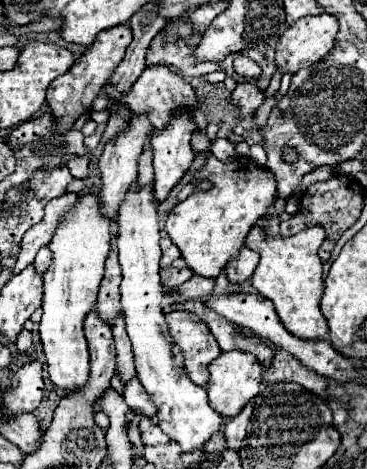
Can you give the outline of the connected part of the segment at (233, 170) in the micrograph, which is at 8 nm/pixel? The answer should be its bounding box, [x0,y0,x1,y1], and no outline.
[165,154,277,278]

